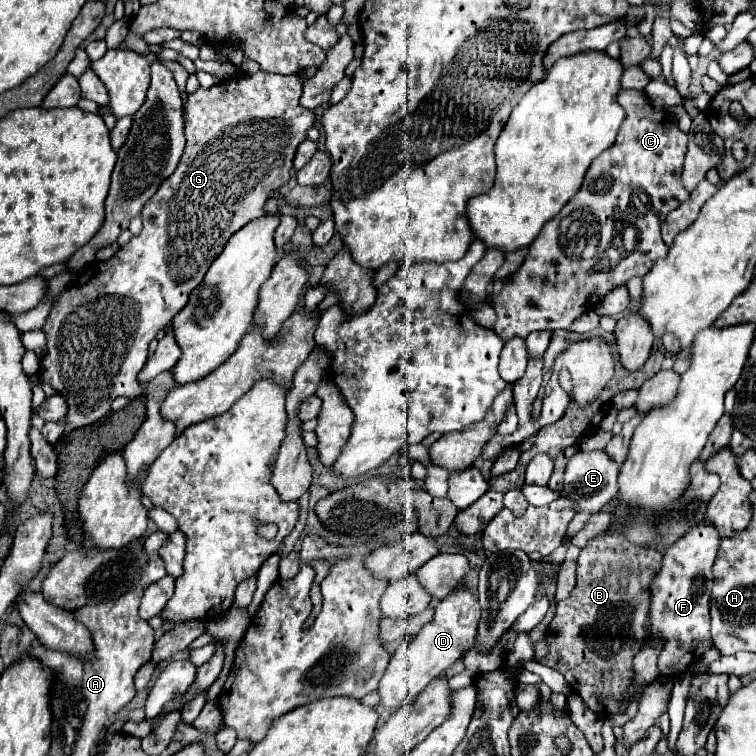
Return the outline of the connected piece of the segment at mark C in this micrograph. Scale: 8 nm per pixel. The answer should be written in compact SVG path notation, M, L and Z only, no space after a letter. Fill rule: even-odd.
M621 90L617 102L625 108L627 116L619 128L615 144L593 160L581 190L553 220L543 226L539 236L531 242L521 268L507 276L503 290L493 296L493 308L497 312L497 324L493 330L503 340L511 340L515 336L527 338L527 334L537 330L553 332L569 328L575 318L593 310L609 290L627 284L633 276L645 276L651 270L651 264L669 252L669 246L663 244L661 238L661 224L667 212L675 210L689 196L681 184L687 134L681 132L673 120L667 120L667 116L657 116L643 92Z

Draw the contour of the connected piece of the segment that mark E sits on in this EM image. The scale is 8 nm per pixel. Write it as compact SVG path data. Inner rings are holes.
M597 450L597 452L577 452L565 468L565 478L563 478L563 492L565 496L569 496L571 500L575 500L575 516L567 528L567 536L575 536L583 524L587 522L587 516L591 516L591 512L599 512L607 502L613 500L613 496L617 494L617 476L619 476L619 464L615 464L611 460L611 456L607 456L605 450Z

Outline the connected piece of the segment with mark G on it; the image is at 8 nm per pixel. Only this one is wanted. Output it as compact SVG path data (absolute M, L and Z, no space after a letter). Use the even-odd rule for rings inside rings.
M255 72L255 74L239 74L239 76L233 76L229 80L223 80L211 88L199 88L197 92L193 92L187 102L185 102L185 114L187 114L187 124L185 124L185 138L187 138L187 146L185 146L185 152L181 156L181 162L175 170L173 176L169 176L163 186L157 190L155 198L151 202L145 204L143 208L143 230L139 236L133 236L125 246L119 248L119 252L109 258L107 262L95 262L87 268L87 280L85 280L85 272L81 272L75 282L71 284L71 288L67 288L63 294L57 296L55 300L55 306L43 326L43 332L47 336L47 352L41 360L41 368L39 368L39 378L47 384L51 384L69 404L69 412L65 416L65 422L67 422L67 428L83 428L83 426L89 426L97 420L101 420L109 408L111 408L111 402L117 398L117 396L127 396L127 398L137 398L143 394L143 386L137 382L137 374L139 370L143 368L145 360L147 360L147 348L149 348L149 342L157 336L159 330L163 330L177 312L181 312L187 304L187 298L191 294L191 290L195 286L201 284L205 272L209 270L209 266L213 264L213 260L221 254L221 250L225 248L227 240L239 230L243 228L247 222L259 218L265 214L265 202L269 200L269 194L279 190L283 184L287 184L289 176L291 176L291 170L293 170L293 158L295 158L295 152L297 152L297 146L307 140L307 130L315 124L315 114L307 108L303 108L299 104L299 98L301 98L301 92L303 92L303 84L305 84L305 78L301 72L295 72L295 74L269 74L269 72Z

